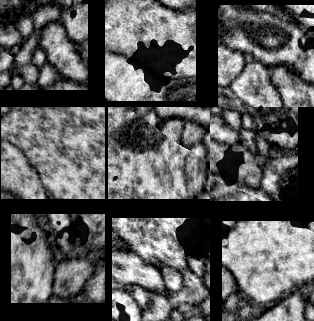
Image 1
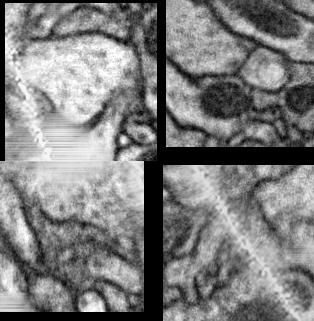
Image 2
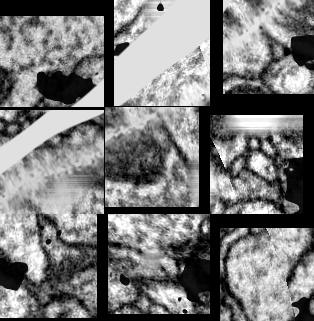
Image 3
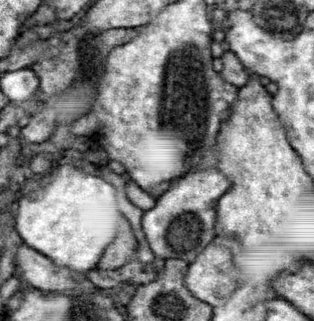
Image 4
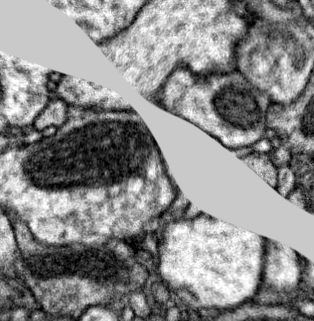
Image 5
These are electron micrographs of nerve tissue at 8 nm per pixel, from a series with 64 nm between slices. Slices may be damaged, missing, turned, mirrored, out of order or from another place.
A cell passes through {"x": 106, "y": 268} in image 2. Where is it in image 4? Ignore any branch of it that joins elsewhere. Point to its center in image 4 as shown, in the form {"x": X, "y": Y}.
{"x": 39, "y": 129}

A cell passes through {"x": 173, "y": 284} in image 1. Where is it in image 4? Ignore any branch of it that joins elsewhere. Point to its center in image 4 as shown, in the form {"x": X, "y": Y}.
{"x": 85, "y": 124}

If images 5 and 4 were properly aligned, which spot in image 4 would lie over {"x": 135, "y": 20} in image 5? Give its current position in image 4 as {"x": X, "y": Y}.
{"x": 290, "y": 148}

